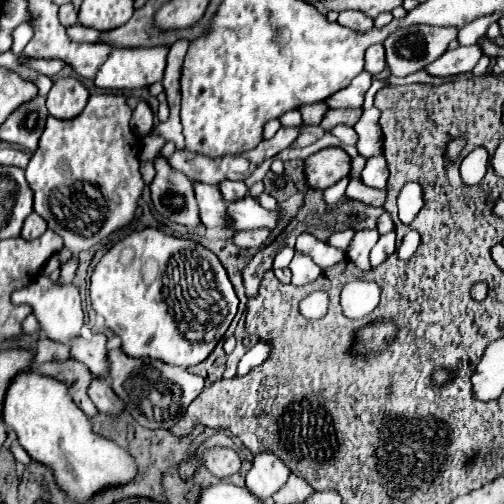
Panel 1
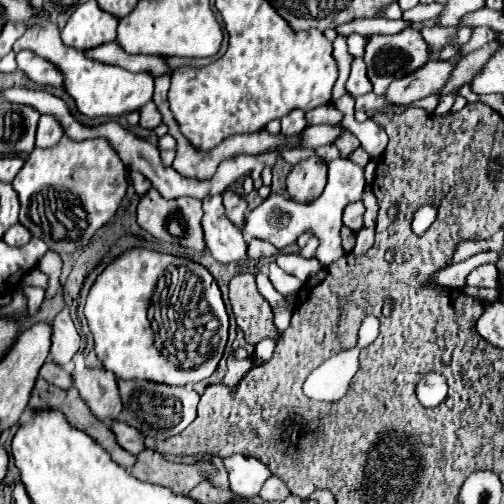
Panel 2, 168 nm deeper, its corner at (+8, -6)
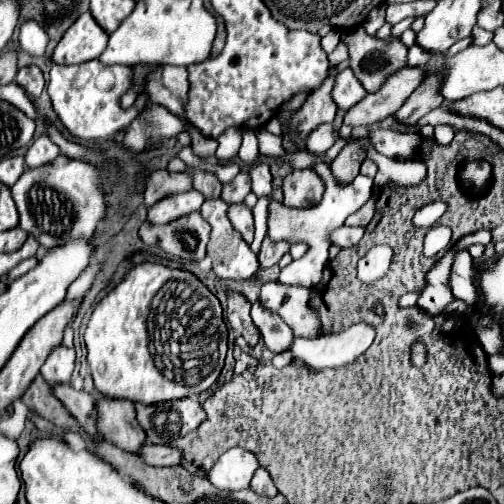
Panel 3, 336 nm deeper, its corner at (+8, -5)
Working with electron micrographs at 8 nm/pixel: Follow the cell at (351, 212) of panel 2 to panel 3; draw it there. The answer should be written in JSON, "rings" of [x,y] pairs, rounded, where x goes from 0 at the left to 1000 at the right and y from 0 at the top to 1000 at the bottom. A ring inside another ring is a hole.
{"rings":[[[738,387],[718,415],[710,415],[706,423],[698,423],[687,435],[687,446],[718,446],[718,450],[726,450],[738,438],[738,431],[742,431],[742,403],[746,403],[746,391]]]}

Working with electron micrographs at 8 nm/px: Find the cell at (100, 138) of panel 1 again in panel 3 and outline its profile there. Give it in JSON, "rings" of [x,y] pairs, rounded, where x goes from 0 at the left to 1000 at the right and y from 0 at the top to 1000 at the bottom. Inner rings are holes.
{"rings":[[[123,304],[111,312],[111,319],[103,319],[103,327],[52,335],[24,371],[24,391],[40,427],[36,450],[71,470],[71,478],[91,494],[131,486],[147,474],[179,474],[194,442],[214,423],[202,375],[202,343],[202,331],[171,319],[147,319]]]}

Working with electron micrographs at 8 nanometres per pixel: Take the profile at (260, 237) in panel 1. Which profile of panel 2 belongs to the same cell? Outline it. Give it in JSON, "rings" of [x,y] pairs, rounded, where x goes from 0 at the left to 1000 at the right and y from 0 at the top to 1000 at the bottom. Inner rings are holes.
{"rings":[[[496,476],[492,484],[492,512],[536,512],[536,508],[548,508],[556,496],[548,488],[540,488],[536,480],[524,480],[524,476]]]}

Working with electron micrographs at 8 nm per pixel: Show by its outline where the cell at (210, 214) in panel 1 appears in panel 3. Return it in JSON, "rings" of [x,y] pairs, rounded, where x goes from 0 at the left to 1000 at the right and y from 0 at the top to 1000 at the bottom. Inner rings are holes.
{"rings":[[[413,395],[413,399],[405,399],[405,407],[397,415],[401,431],[421,450],[417,478],[413,478],[413,506],[421,510],[421,530],[437,554],[496,554],[512,538],[512,514],[508,514],[504,498],[496,494],[496,486],[456,446],[456,438],[448,431],[448,415],[452,415],[452,407],[440,395]]]}

